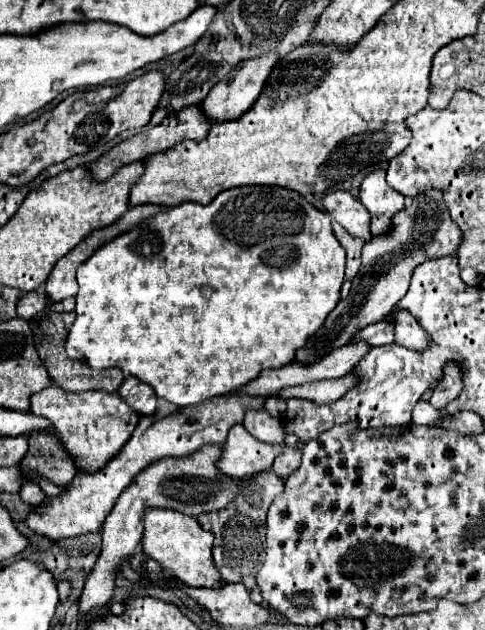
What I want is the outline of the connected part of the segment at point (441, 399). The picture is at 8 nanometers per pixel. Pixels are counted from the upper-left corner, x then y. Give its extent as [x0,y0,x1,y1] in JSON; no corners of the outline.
[429,364,463,410]

